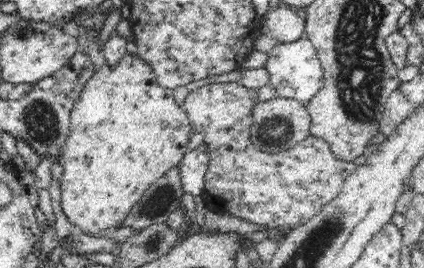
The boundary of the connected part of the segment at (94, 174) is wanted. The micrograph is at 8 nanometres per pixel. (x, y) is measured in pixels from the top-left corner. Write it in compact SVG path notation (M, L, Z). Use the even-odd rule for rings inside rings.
M129 55L115 66L105 63L95 69L73 105L70 128L62 149L63 177L61 177L60 205L69 223L92 236L110 234L121 227L129 211L139 203L143 193L169 169L179 165L188 152L187 142L193 135L190 119L175 101L171 89L161 87L153 69L139 55Z

